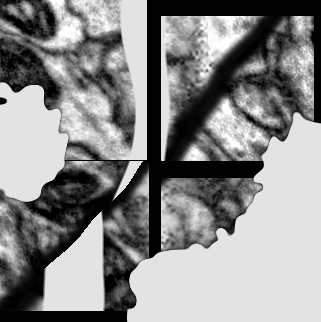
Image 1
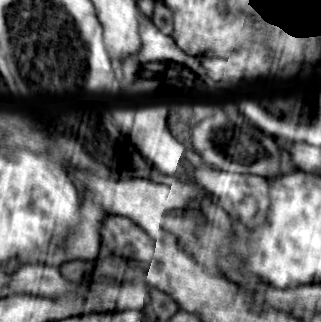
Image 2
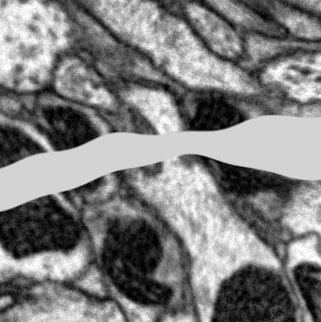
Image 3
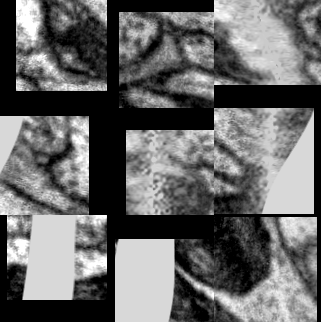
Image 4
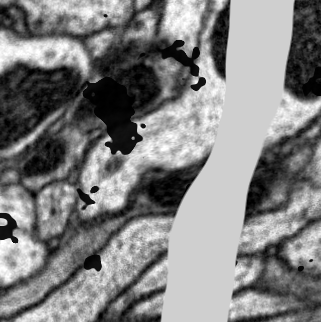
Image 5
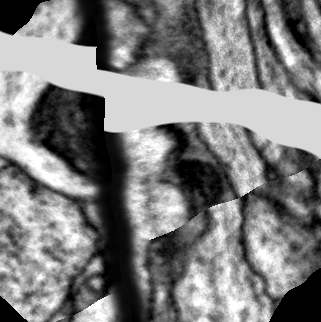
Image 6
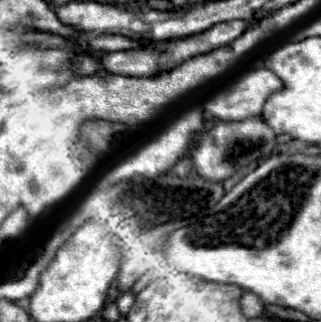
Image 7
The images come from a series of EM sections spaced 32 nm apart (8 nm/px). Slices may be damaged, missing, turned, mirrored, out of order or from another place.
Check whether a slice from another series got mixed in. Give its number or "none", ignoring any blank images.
none

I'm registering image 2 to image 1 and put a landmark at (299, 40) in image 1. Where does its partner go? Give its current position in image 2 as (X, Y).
(71, 300)

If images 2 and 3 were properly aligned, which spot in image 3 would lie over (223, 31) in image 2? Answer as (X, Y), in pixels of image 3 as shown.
(76, 321)

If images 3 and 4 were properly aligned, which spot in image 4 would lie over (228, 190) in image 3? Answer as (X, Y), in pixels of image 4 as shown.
(90, 19)

